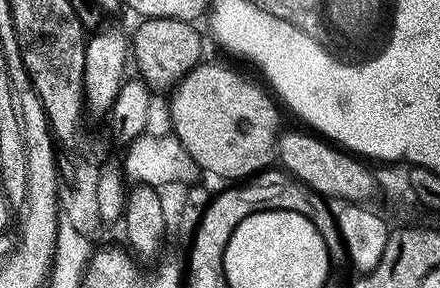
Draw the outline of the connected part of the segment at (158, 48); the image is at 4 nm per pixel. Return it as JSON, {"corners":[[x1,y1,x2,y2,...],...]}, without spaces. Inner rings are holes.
{"corners":[[158,17,145,18,136,27,136,32,130,35,130,55,134,60,134,67,140,70,139,78,147,83,153,92,168,91,187,77,201,62,204,43,196,32,197,24,187,19,171,19]]}

